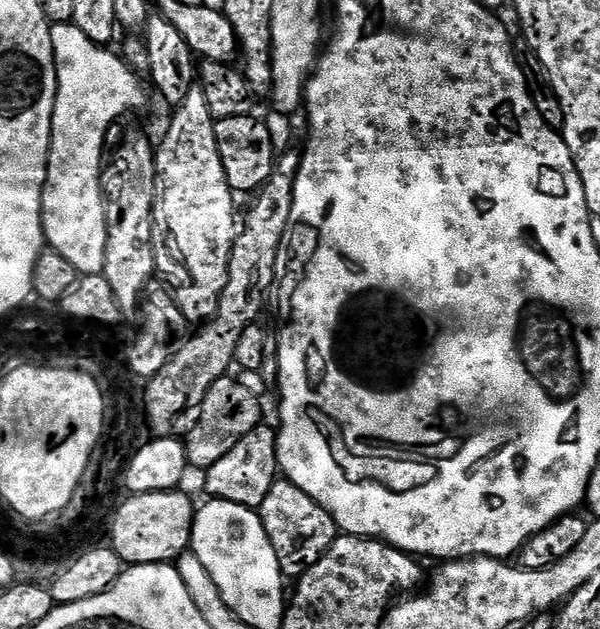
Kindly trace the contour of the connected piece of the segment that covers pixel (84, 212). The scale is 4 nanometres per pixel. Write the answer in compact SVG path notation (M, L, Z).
M57 24L51 29L51 44L55 52L55 64L57 65L57 95L55 96L55 108L53 109L53 127L51 128L51 144L49 145L49 163L47 164L47 176L45 177L45 187L43 188L43 196L41 197L41 223L45 229L45 241L55 252L59 252L59 256L63 256L63 260L71 260L71 264L75 264L78 275L86 274L104 274L105 273L105 245L107 244L107 224L105 223L105 198L101 195L101 171L103 169L103 157L101 153L105 150L105 133L113 126L116 118L124 116L128 110L141 110L145 106L145 90L141 87L138 75L132 66L121 57L120 53L114 52L112 49L99 46L87 36L83 36L83 32L79 32L79 28L72 24Z

